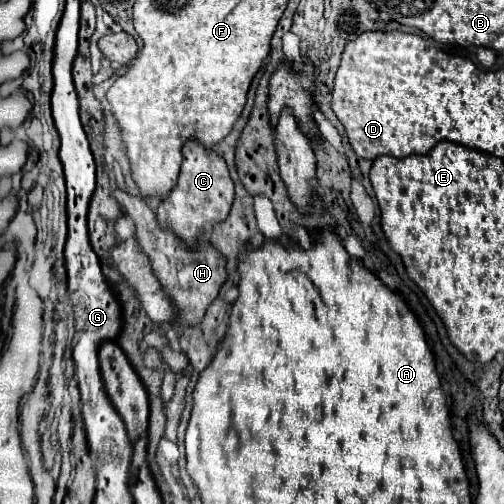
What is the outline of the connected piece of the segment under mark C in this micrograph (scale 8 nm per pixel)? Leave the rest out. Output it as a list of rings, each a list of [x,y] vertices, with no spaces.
[[[196,138],[186,140],[186,144],[182,146],[182,154],[184,162],[178,182],[172,192],[162,198],[156,214],[160,224],[172,228],[184,242],[188,242],[188,246],[194,246],[198,242],[198,234],[204,234],[208,226],[214,226],[228,216],[234,200],[234,184],[230,180],[224,158],[218,156],[214,150],[204,148]]]

